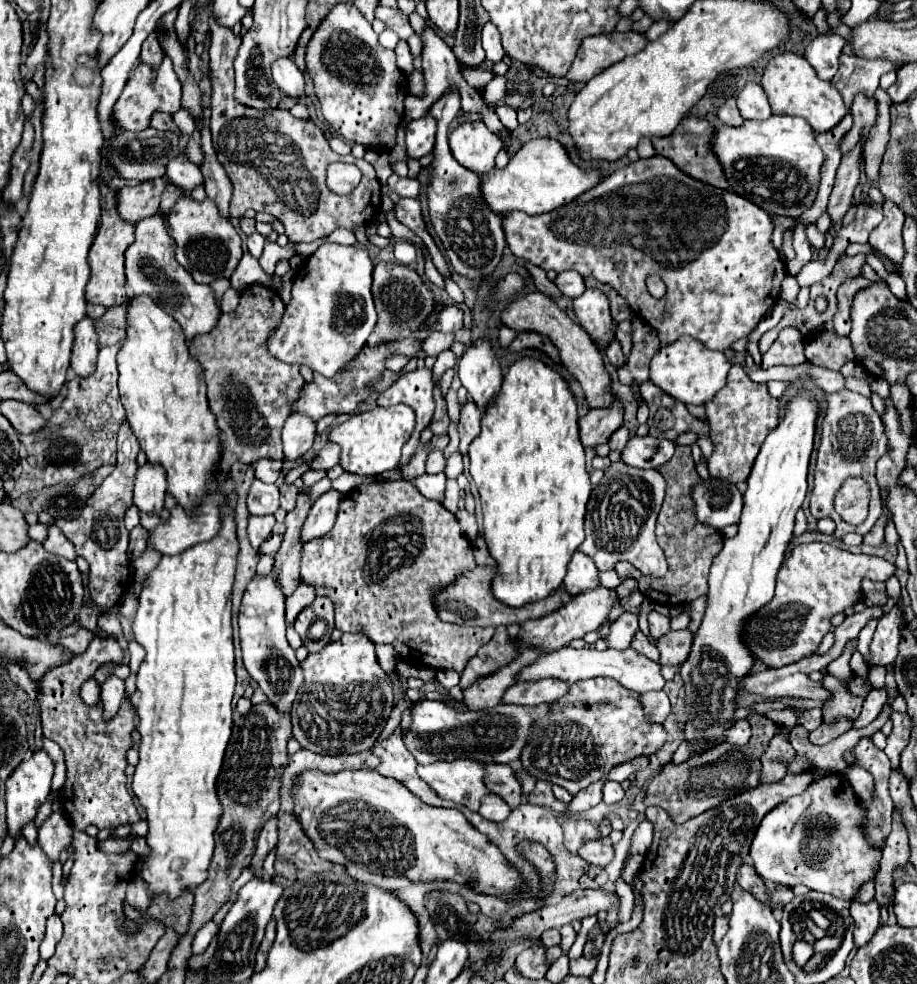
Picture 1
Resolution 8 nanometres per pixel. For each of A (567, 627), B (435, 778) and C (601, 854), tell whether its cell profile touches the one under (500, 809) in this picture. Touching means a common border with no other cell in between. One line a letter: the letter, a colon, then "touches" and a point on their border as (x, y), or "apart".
A: apart
B: touches (481, 801)
C: apart

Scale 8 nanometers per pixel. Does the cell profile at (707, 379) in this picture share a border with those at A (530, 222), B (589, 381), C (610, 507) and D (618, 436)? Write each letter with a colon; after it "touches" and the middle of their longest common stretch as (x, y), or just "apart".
A: touches (694, 339)
B: apart
C: apart
D: apart

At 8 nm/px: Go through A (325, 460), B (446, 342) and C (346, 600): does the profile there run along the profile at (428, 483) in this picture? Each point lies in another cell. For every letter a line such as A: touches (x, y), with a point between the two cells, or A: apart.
A: apart
B: apart
C: touches (425, 495)

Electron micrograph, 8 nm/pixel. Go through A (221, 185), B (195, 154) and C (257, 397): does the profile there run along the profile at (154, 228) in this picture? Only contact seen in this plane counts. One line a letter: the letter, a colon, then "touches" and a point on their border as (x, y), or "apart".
A: apart
B: apart
C: touches (209, 331)

